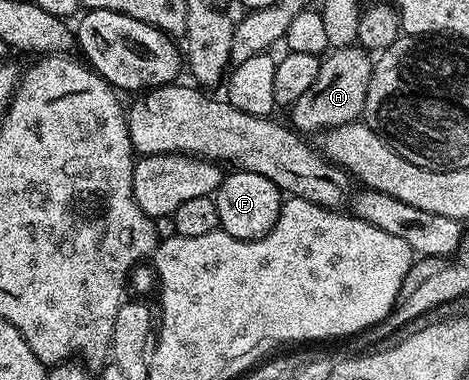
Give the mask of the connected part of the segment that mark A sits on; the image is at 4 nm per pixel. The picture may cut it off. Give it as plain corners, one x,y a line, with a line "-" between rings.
357,44
327,52
320,71
316,71
312,87
304,91
294,105
289,106
289,124
299,134
308,135
306,133
317,134
359,120
364,111
364,99
368,95
368,83
373,70
371,54

